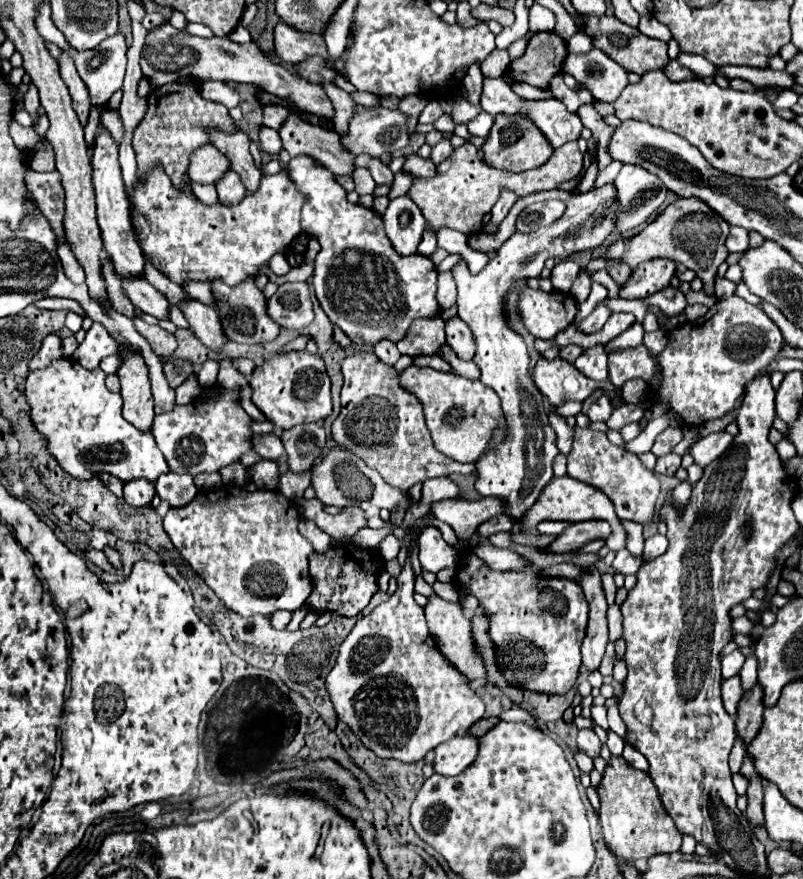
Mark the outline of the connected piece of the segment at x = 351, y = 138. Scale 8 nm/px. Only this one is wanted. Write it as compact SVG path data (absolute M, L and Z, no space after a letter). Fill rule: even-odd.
M380 105L376 107L360 107L350 121L348 135L342 135L344 147L348 147L354 155L368 153L372 157L380 157L382 153L394 153L408 145L410 133L408 133L408 115L404 115L400 109L384 109Z

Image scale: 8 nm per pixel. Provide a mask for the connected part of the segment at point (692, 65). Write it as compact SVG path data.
M680 51L676 61L678 61L682 67L692 69L698 77L712 77L712 75L716 75L716 67L714 67L712 63L704 61L704 57L698 57L698 55L690 55L690 53Z

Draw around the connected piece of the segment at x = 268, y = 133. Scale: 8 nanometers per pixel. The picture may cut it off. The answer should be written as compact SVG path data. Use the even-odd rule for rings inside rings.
M260 125L260 147L262 147L266 153L278 155L278 151L282 149L278 131L276 131L276 129L270 129L270 127L266 127L266 125Z

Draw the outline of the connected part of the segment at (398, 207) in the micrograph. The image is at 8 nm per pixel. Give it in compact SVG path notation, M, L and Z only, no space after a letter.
M408 195L392 199L382 215L382 221L386 227L386 235L398 253L416 253L418 243L422 241L426 219Z

